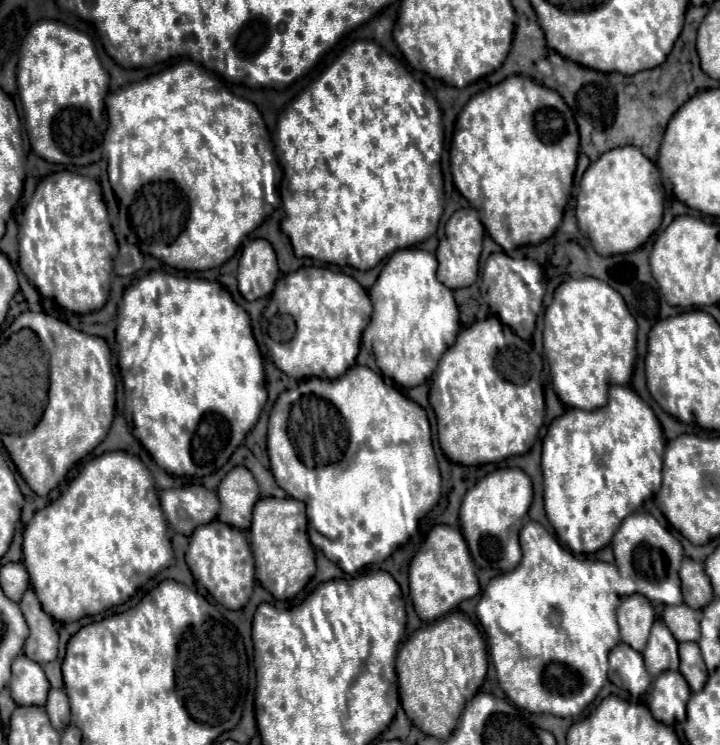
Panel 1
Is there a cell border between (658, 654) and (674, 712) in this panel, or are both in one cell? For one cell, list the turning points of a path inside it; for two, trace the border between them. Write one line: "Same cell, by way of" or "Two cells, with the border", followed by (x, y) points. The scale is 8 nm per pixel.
Two cells, with the border (653, 678), (656, 678), (659, 674), (663, 674), (663, 672), (667, 670), (679, 670)

